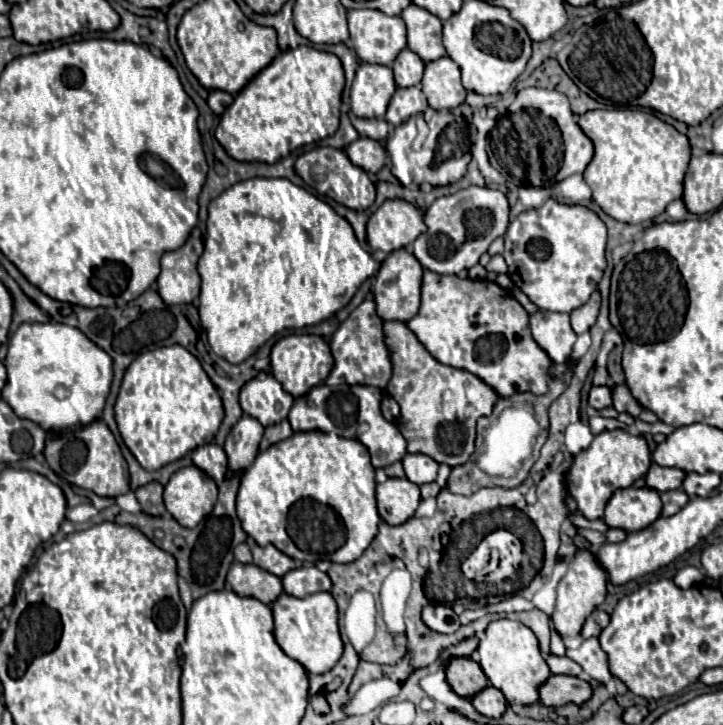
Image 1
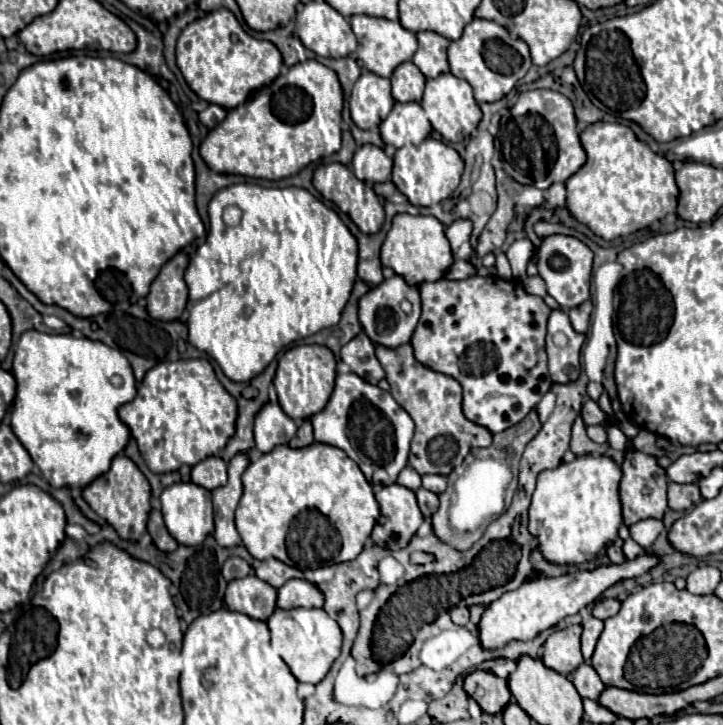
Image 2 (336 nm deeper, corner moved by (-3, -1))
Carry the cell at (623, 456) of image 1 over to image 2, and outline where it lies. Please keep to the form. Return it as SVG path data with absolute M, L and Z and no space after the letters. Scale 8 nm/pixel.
M581 455L571 463L539 473L529 507L529 531L537 537L543 557L551 563L583 563L617 539L621 525L621 467L607 455Z

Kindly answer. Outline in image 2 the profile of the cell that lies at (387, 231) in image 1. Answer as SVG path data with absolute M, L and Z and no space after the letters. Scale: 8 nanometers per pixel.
M407 215L393 217L393 225L381 245L381 263L403 275L409 283L419 285L423 281L437 281L453 263L453 253L445 237L445 227L431 215Z

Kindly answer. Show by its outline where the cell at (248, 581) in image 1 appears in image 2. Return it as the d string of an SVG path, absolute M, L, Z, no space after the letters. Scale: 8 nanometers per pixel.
M255 573L229 581L225 591L225 603L231 611L239 611L261 621L267 621L271 617L271 613L275 611L275 601L277 589L267 585L265 581L259 581Z

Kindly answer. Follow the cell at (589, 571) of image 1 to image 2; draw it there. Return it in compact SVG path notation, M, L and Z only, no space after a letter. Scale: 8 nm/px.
M571 625L563 631L549 635L543 645L543 663L557 673L573 673L583 663L583 655L579 649L581 631L581 625Z

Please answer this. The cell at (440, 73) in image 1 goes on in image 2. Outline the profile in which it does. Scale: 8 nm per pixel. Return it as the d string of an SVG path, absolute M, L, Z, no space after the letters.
M441 73L435 79L427 79L421 107L427 111L427 117L433 125L433 129L439 131L443 135L443 139L447 139L451 143L457 143L465 135L471 135L477 129L477 123L481 119L481 109L479 109L477 101L473 99L471 85L467 81L455 77L453 73Z

